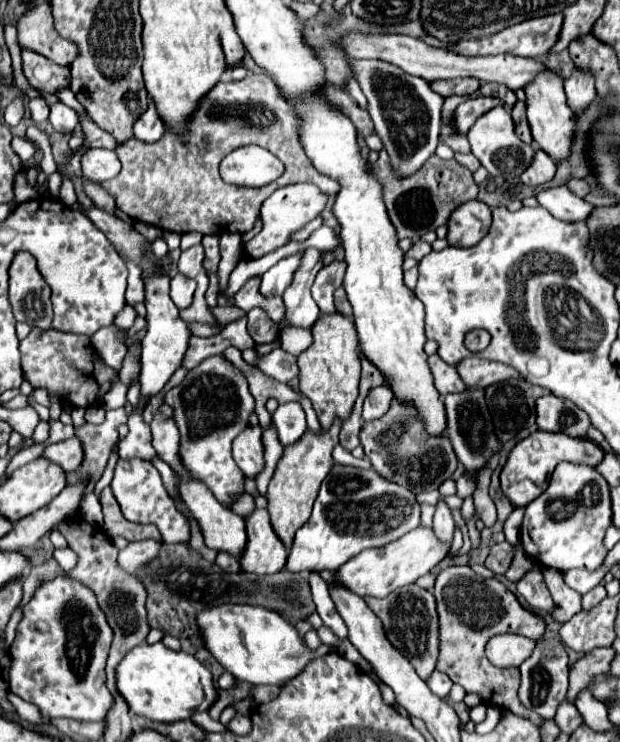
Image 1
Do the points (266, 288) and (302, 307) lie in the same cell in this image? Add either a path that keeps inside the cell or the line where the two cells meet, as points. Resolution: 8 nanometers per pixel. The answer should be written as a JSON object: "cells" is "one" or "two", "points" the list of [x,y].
{"cells":"two","points":[[282,297],[282,295],[285,293],[285,290],[293,283],[294,275],[297,273],[297,270],[301,267],[304,258],[304,250]]}

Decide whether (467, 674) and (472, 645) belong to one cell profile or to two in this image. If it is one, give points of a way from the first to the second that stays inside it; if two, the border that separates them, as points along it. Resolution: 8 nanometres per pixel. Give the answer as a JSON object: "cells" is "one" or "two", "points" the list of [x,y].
{"cells":"one","points":[[471,659]]}

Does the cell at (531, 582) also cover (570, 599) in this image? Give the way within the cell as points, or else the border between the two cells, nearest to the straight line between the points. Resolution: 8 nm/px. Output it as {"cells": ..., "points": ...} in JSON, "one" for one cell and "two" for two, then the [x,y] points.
{"cells":"two","points":[[541,568],[545,584],[547,585],[547,588],[549,589],[549,592],[551,593],[554,602],[554,608],[552,613]]}

